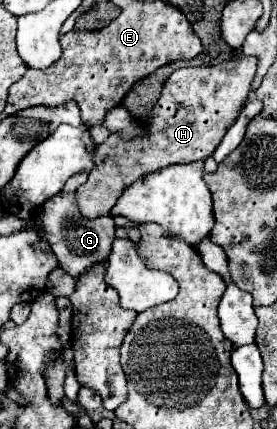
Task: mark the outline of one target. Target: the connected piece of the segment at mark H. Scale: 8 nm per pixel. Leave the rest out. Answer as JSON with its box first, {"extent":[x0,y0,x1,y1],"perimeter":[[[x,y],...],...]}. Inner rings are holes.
{"extent":[75,57,257,219],"perimeter":[[[241,57],[221,61],[219,65],[173,71],[153,105],[151,121],[145,123],[145,133],[133,139],[125,139],[121,133],[111,133],[107,141],[97,147],[95,169],[89,173],[87,183],[75,191],[79,213],[87,219],[109,215],[123,191],[137,179],[169,165],[207,159],[241,113],[257,73],[257,63],[257,57]]]}

